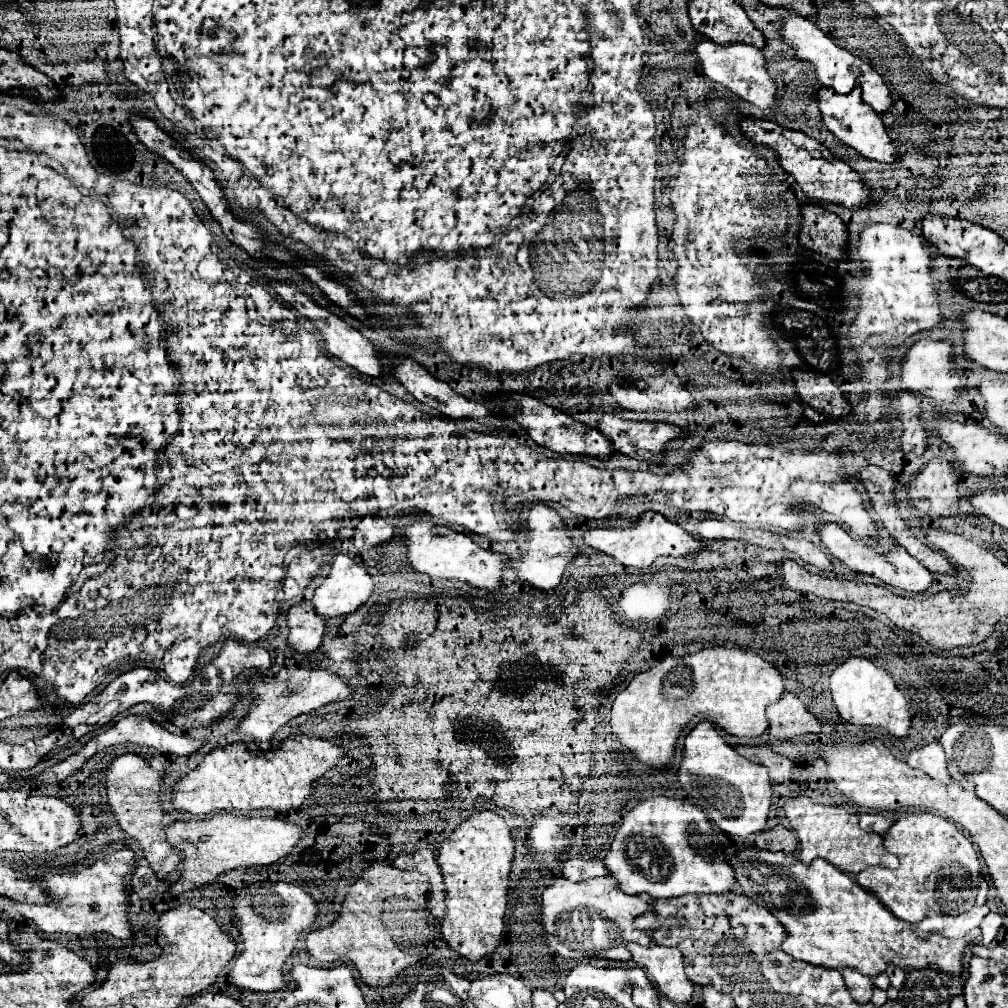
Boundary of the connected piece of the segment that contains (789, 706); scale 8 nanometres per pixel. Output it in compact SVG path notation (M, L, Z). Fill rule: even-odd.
M784 693L776 703L768 705L768 731L774 739L796 739L802 733L820 733L822 723L806 709L794 693Z

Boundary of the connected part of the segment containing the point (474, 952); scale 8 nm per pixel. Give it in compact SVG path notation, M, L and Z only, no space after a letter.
M476 811L464 819L438 847L436 863L446 885L446 913L442 917L442 937L458 955L478 961L490 955L504 931L508 903L508 875L514 857L514 841L504 819L492 811Z

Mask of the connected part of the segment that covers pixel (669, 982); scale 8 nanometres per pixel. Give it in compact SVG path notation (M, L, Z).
M626 943L626 947L632 953L632 961L650 975L660 995L678 1003L692 999L694 989L684 975L684 963L678 949L660 945L642 947L638 943Z

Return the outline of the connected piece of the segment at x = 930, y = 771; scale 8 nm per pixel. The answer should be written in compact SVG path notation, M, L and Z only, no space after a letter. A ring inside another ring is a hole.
M930 743L930 745L924 745L924 747L910 751L910 755L906 757L906 763L914 769L924 771L926 775L930 775L936 781L948 781L950 779L950 775L946 771L944 749L940 743Z

